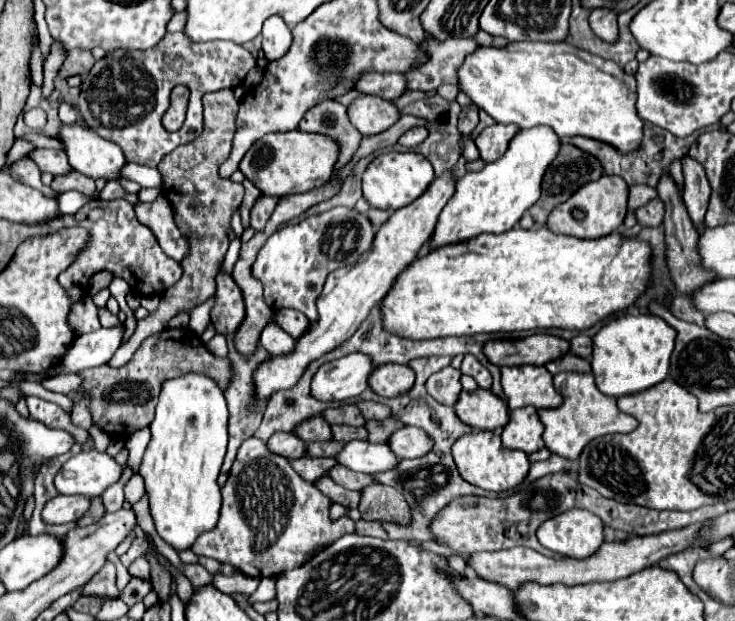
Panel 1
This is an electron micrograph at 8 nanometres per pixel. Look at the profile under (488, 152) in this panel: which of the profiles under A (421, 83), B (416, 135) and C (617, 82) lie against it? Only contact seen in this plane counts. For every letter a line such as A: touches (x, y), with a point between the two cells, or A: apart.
A: apart
B: apart
C: touches (509, 123)

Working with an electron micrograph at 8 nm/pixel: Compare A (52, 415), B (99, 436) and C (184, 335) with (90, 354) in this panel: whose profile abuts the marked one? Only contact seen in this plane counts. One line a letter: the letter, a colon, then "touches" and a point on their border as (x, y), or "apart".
A: apart
B: apart
C: touches (93, 367)

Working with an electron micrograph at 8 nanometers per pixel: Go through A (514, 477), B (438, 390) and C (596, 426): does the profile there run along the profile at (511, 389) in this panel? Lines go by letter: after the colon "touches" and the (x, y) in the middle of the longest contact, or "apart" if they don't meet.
A: apart
B: apart
C: touches (557, 392)

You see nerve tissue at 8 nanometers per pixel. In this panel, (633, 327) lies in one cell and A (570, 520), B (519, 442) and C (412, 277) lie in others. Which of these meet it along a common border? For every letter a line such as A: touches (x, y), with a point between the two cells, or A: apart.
A: apart
B: apart
C: touches (616, 314)

